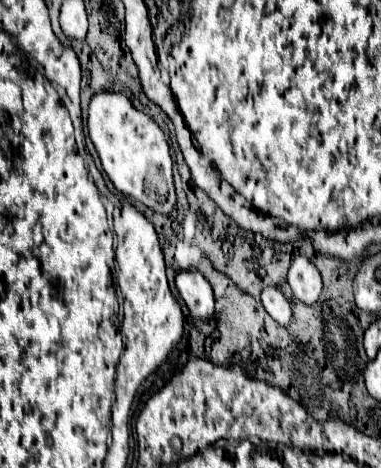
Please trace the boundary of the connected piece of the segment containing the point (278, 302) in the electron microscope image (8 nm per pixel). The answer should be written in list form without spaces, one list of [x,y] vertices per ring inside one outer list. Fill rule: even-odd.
[[[264,287],[262,293],[260,293],[260,299],[262,299],[262,305],[266,307],[266,311],[270,313],[270,317],[286,327],[292,319],[292,307],[290,307],[290,301],[276,289],[276,287]]]

